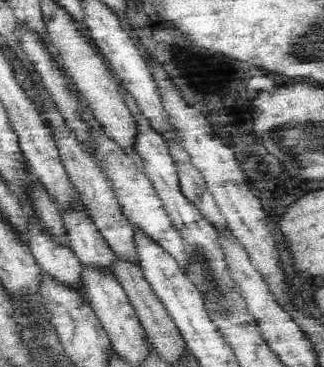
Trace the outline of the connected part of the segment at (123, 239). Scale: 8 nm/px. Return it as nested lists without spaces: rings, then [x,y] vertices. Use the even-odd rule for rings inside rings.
[[[42,89],[41,94],[45,97],[47,114],[52,120],[55,129],[55,137],[56,140],[58,140],[58,143],[55,144],[59,150],[60,160],[70,177],[72,184],[79,192],[79,199],[81,200],[82,205],[84,205],[86,211],[88,211],[92,222],[94,222],[96,228],[101,232],[111,249],[117,251],[117,253],[121,253],[124,257],[129,257],[129,259],[133,259],[133,261],[137,262],[136,248],[134,248],[134,244],[132,244],[133,225],[131,225],[124,216],[124,213],[118,204],[116,195],[114,194],[111,182],[107,181],[107,179],[99,173],[99,169],[95,167],[95,163],[91,161],[91,157],[81,149],[81,145],[78,145],[73,139],[70,130],[62,124],[62,118],[60,118],[60,114],[58,114],[58,110],[56,110],[54,104],[52,104],[52,101],[50,101],[50,98],[44,89]]]

